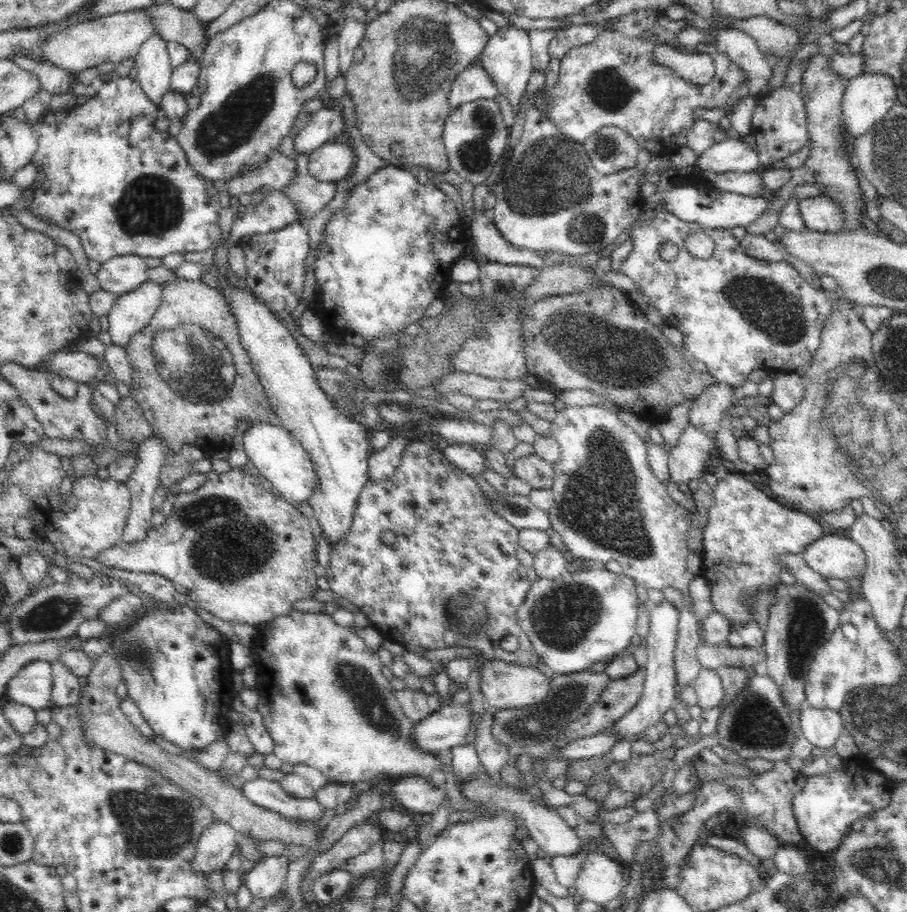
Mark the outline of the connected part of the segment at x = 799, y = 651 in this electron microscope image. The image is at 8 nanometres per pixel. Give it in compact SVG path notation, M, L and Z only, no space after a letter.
M780 581L774 589L776 603L769 609L762 648L767 656L767 674L777 684L787 711L794 714L806 702L805 680L813 656L835 631L840 612L828 606L822 594L810 591L801 582L784 584Z

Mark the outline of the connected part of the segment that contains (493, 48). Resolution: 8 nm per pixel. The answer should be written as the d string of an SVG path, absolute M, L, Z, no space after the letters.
M515 27L500 28L486 44L480 58L480 65L490 75L497 91L503 94L512 105L516 116L520 112L520 104L526 90L530 74L532 74L532 52L528 32Z

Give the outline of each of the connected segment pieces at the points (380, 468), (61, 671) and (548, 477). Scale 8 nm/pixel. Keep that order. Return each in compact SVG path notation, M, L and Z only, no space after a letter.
M399 435L392 437L386 448L371 453L368 460L368 477L371 482L382 482L390 478L392 474L400 467L404 450L410 443L410 439Z
M53 660L51 662L51 671L53 674L51 702L49 706L72 706L79 699L81 691L78 676L72 674L66 666L60 661Z
M535 453L516 459L513 472L532 489L552 489L554 474L551 463Z

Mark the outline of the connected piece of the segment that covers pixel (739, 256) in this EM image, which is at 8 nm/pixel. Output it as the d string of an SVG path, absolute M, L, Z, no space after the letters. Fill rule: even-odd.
M658 210L654 218L652 218L648 224L638 223L632 232L629 233L628 239L632 240L632 251L628 254L626 260L622 262L619 272L626 274L636 285L640 285L640 289L644 291L643 298L645 298L645 302L648 305L654 306L654 308L662 313L666 324L677 328L683 334L683 342L685 348L688 350L687 356L696 361L704 362L708 372L713 376L716 382L725 382L727 385L738 387L749 380L748 374L750 374L752 370L756 370L756 368L774 371L796 371L800 367L807 369L809 364L813 361L814 353L817 352L817 348L821 344L821 328L823 327L823 322L833 309L833 306L841 299L838 291L827 291L824 288L822 288L822 290L816 290L813 286L810 286L810 283L808 283L805 278L802 278L796 268L788 262L769 262L768 260L758 260L750 257L742 248L740 241L732 235L731 229L711 229L698 226L697 223L684 222L666 210ZM697 231L708 234L715 244L714 253L710 258L706 258L706 260L692 256L688 249L686 249L686 238ZM664 242L672 242L672 244L678 246L678 254L676 254L672 262L666 262L666 260L662 260L662 256L660 256L658 246L664 244Z

